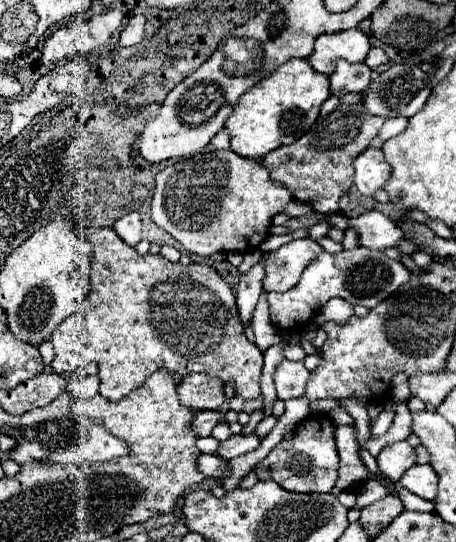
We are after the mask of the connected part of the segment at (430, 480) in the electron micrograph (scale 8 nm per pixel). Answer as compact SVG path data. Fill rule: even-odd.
M416 464L418 468L410 468L404 472L404 476L400 478L400 484L404 488L408 488L410 492L434 500L436 498L436 488L438 488L438 474L430 464Z

